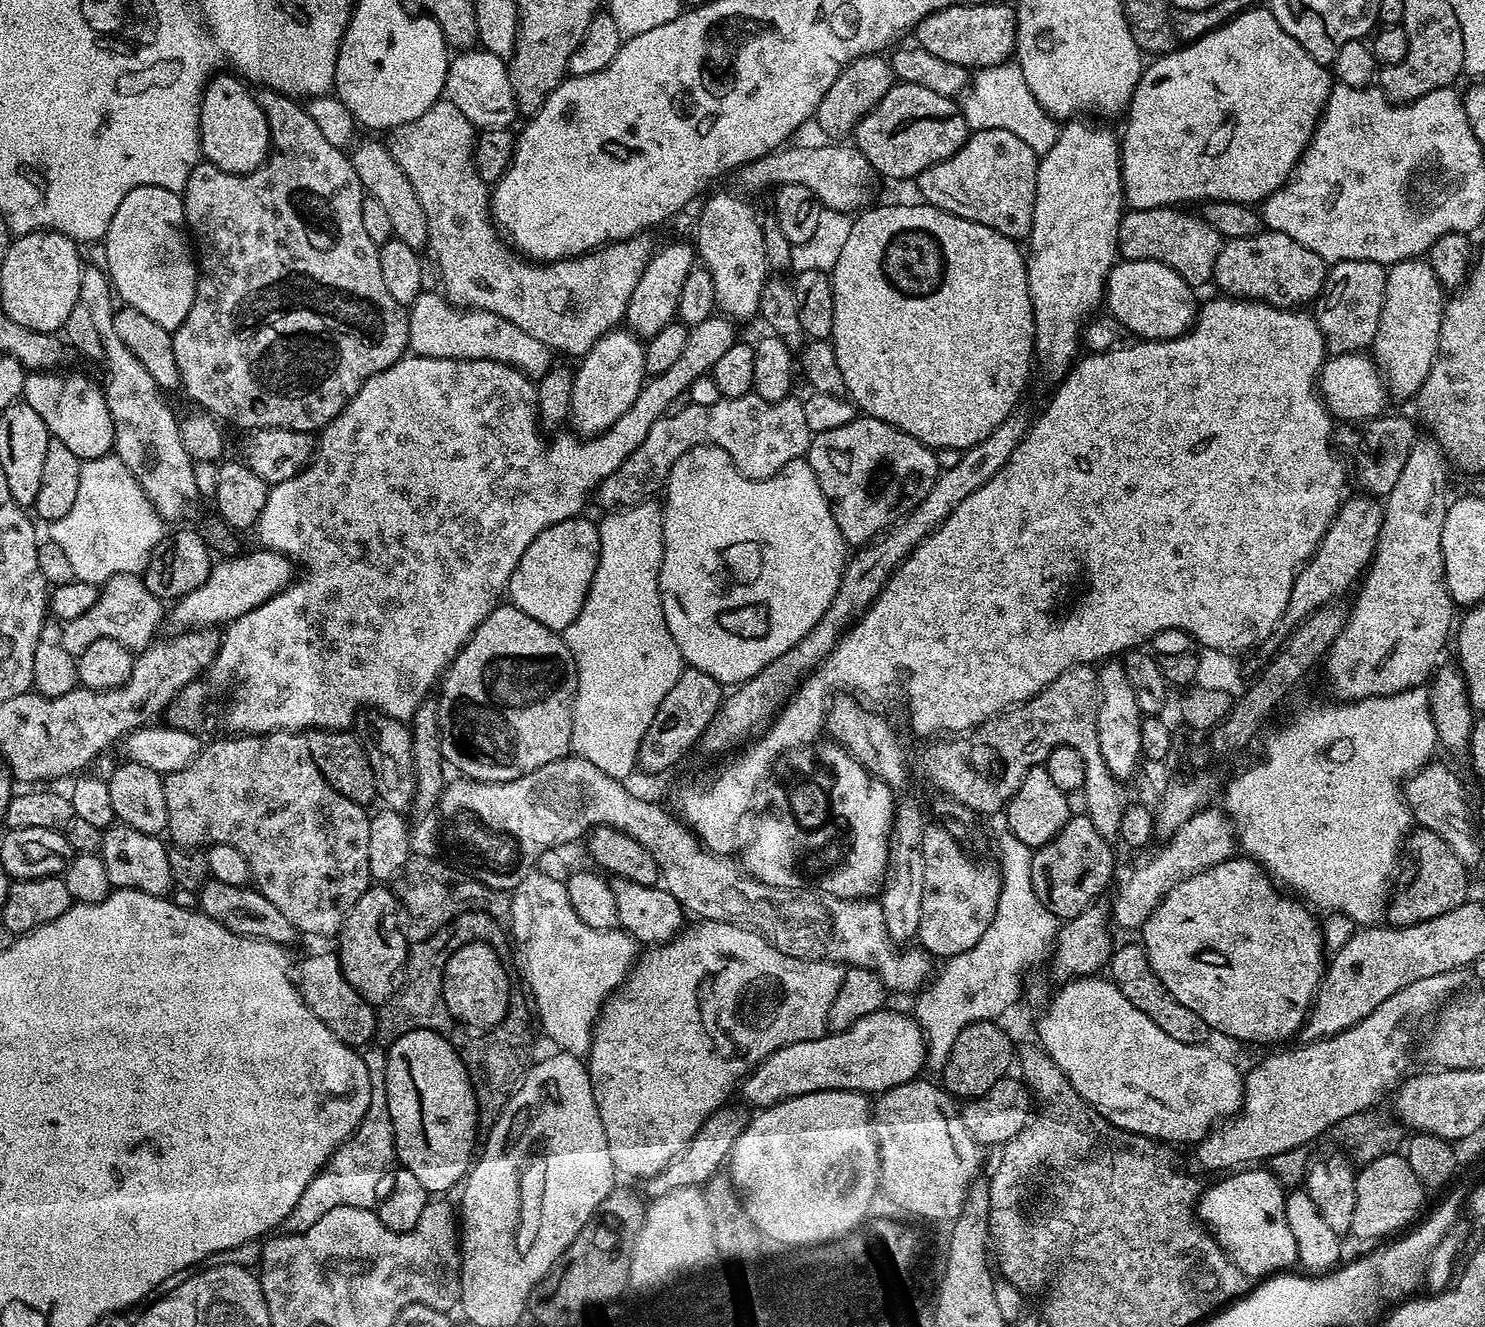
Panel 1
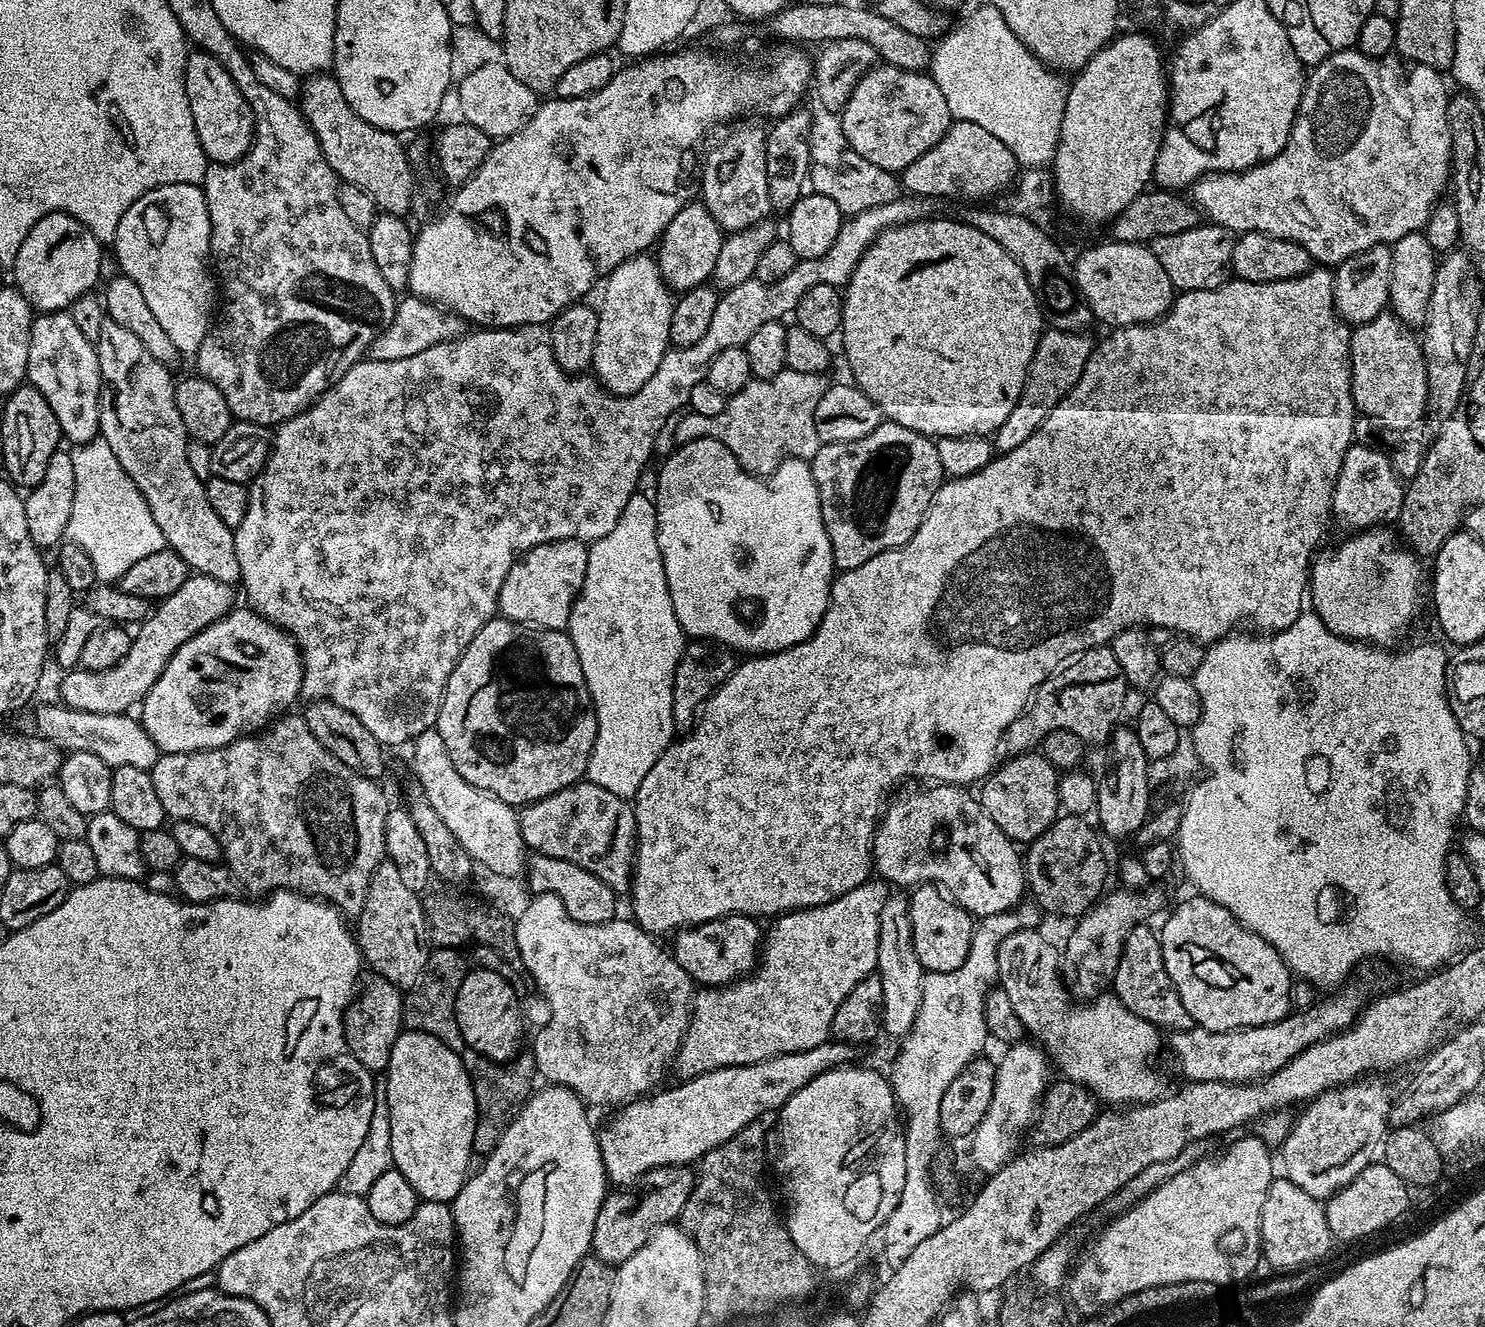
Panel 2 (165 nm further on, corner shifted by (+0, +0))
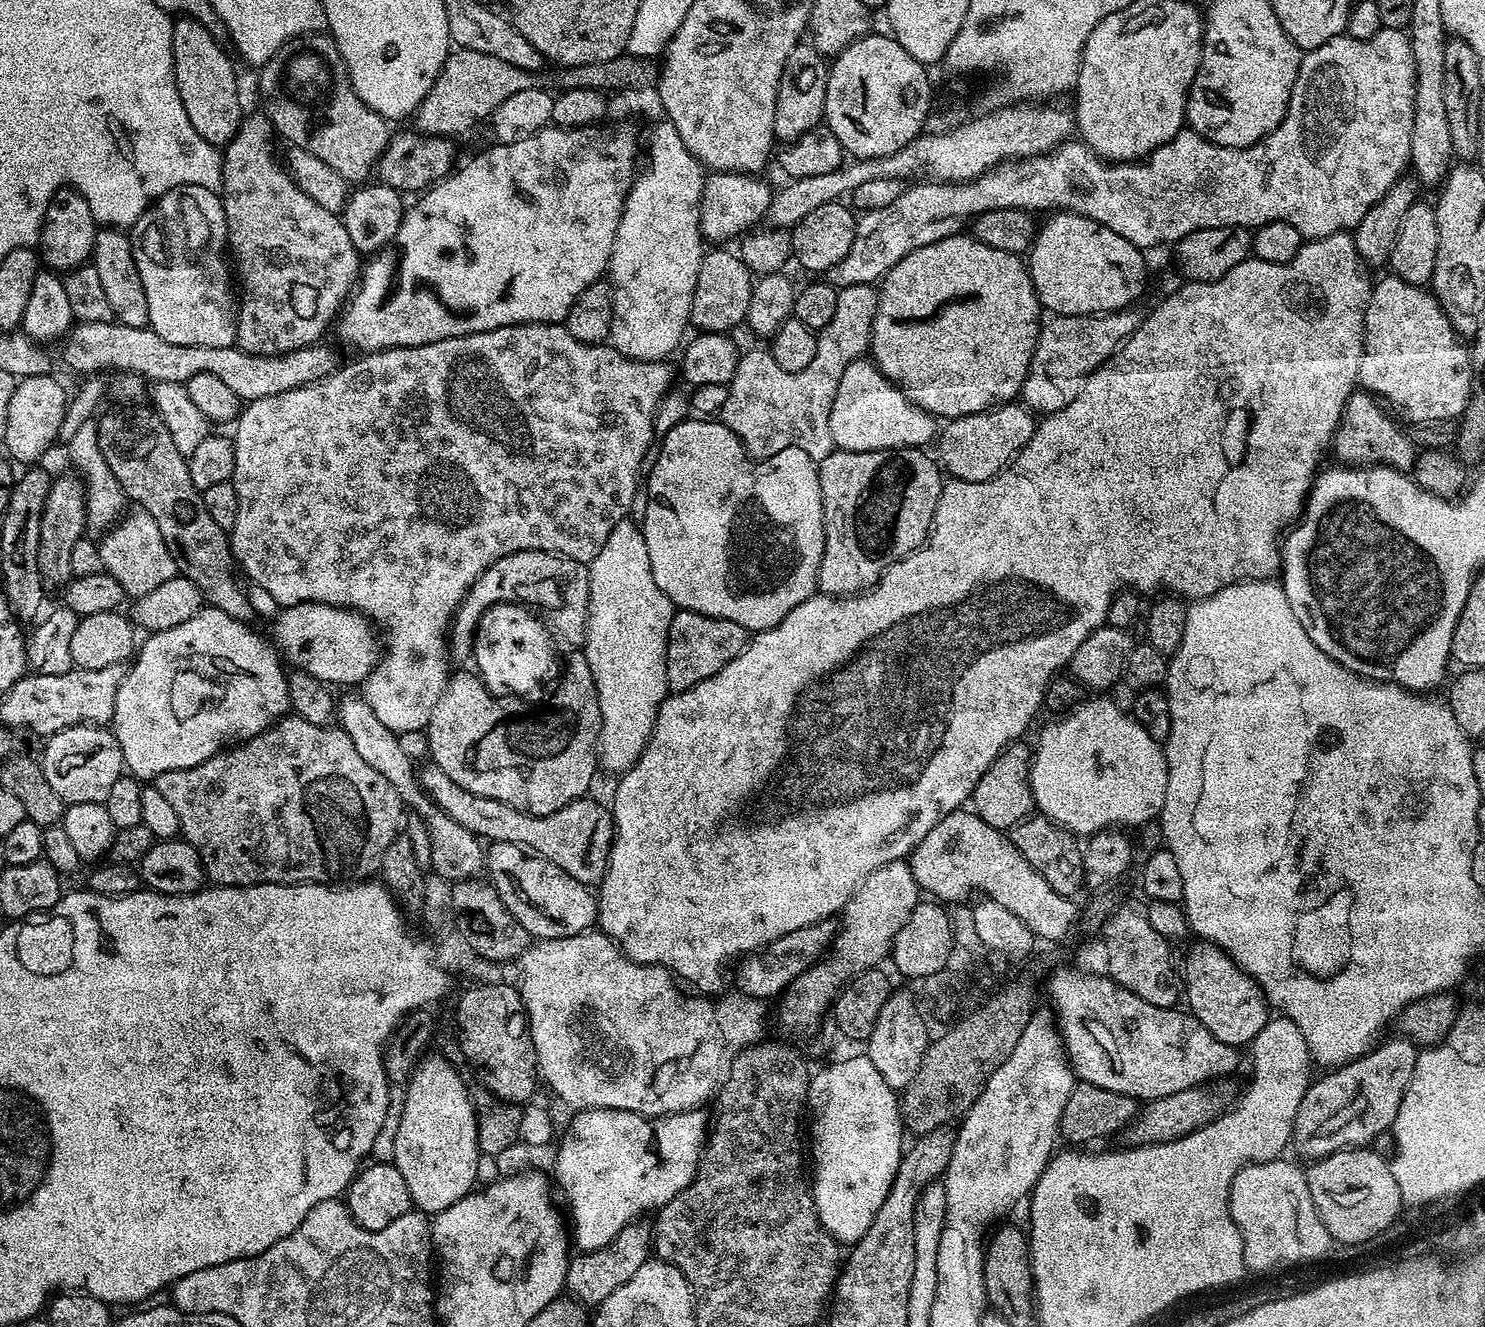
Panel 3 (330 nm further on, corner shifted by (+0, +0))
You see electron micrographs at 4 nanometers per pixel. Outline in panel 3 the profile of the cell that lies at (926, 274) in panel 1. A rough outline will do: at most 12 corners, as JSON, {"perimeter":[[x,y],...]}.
{"perimeter":[[922,246],[870,356],[931,416],[1021,395],[1042,327],[1017,253]]}

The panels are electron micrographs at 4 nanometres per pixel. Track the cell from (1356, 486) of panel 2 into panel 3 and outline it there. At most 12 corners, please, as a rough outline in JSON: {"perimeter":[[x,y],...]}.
{"perimeter":[[1353,392],[1332,448],[1344,466],[1408,472],[1418,449],[1371,392]]}

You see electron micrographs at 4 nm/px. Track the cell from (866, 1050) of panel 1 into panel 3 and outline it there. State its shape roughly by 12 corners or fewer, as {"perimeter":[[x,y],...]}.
{"perimeter":[[703,1107],[575,1113],[556,1152],[570,1236],[606,1246],[692,1181]]}

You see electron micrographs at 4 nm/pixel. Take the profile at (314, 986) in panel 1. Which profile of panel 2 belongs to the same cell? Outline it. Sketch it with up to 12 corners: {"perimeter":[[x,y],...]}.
{"perimeter":[[369,971],[343,1032],[368,1072],[387,1069],[403,1031],[403,993]]}

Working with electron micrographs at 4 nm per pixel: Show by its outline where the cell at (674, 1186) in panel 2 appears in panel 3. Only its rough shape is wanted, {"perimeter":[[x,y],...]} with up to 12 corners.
{"perimeter":[[633,1222],[568,1261],[567,1291],[599,1306],[653,1255],[653,1225]]}

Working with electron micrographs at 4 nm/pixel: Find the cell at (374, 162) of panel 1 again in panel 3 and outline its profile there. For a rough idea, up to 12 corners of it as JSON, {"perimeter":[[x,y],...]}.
{"perimeter":[[331,35],[259,72],[273,129],[363,185],[390,124]]}

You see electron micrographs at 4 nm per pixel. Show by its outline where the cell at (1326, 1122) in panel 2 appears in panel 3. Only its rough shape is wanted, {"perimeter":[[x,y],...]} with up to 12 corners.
{"perimeter":[[1400,1034],[1313,1079],[1292,1144],[1309,1161],[1391,1129],[1418,1048]]}

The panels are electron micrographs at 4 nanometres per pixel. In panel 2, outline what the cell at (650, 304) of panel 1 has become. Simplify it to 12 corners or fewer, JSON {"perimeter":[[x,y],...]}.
{"perimeter":[[703,202],[674,214],[658,241],[673,293],[712,280],[724,229]]}

